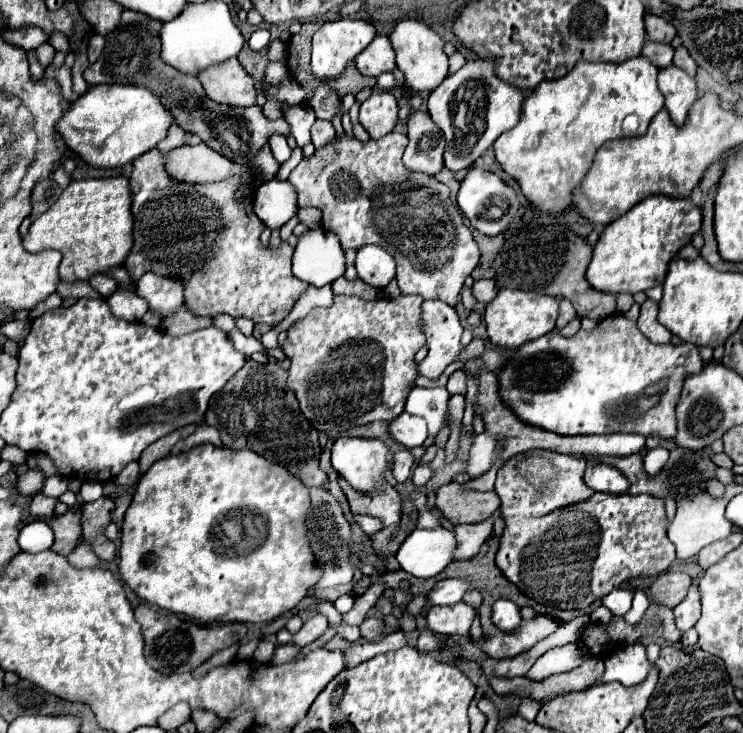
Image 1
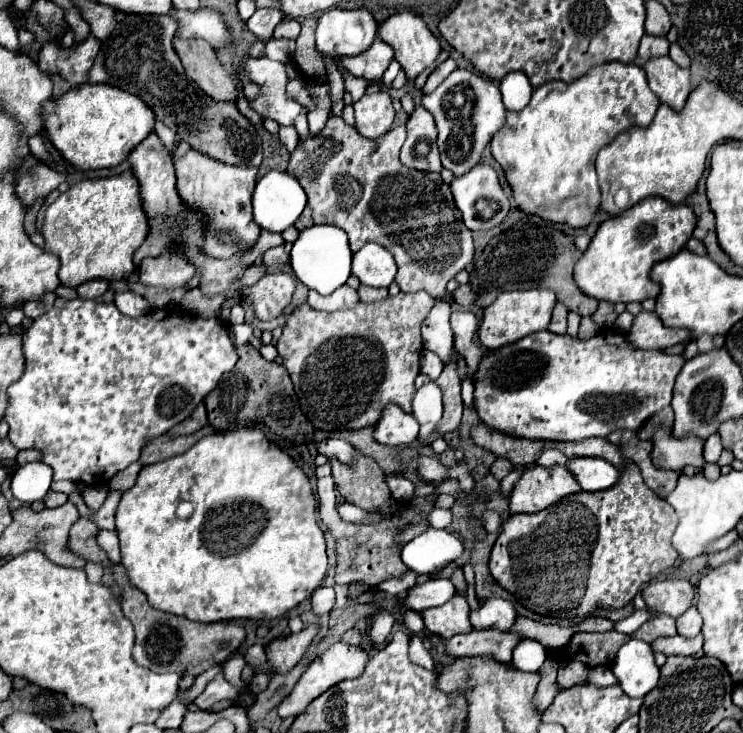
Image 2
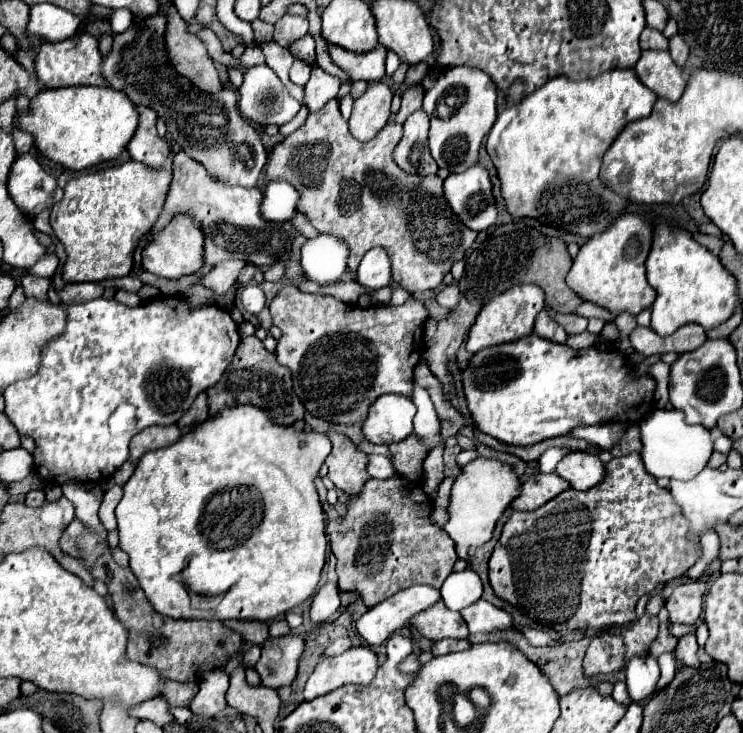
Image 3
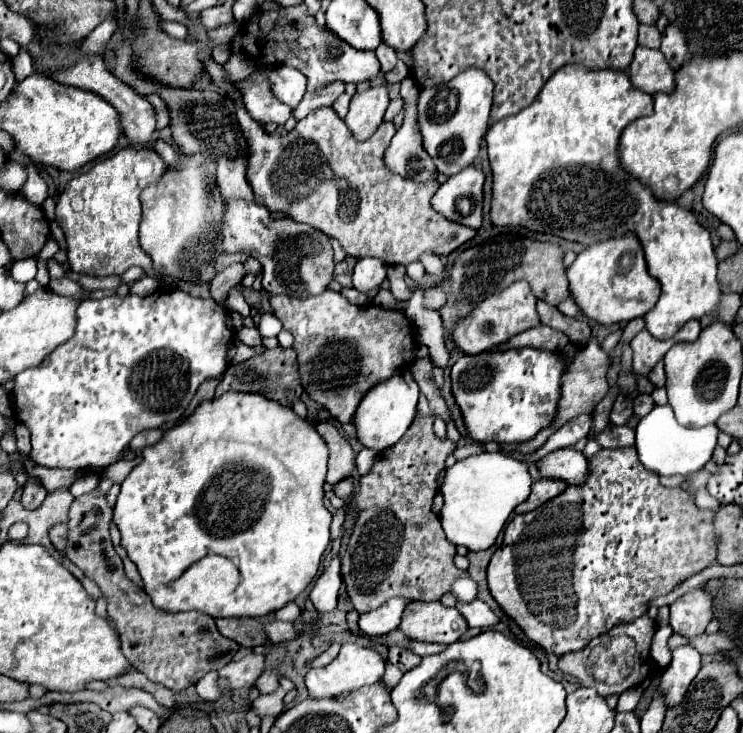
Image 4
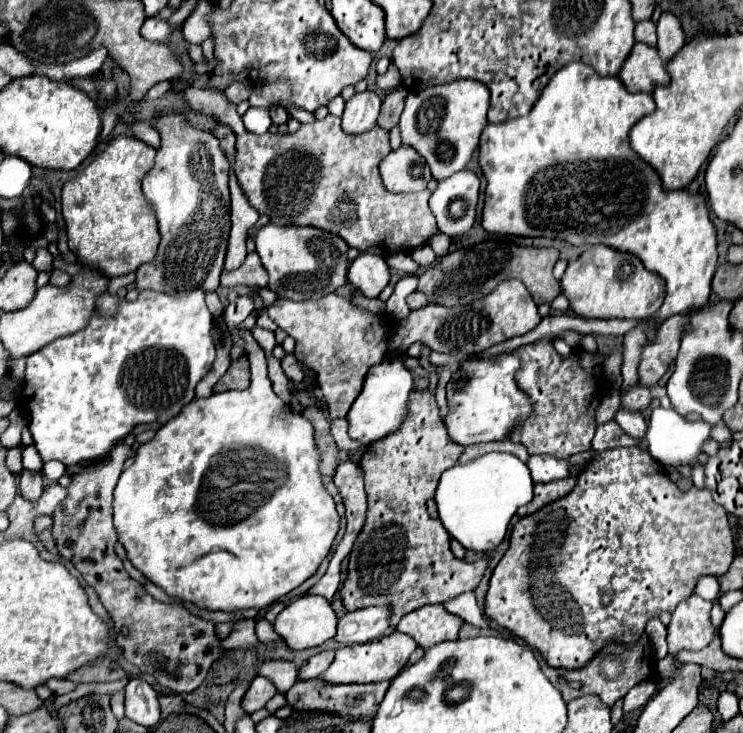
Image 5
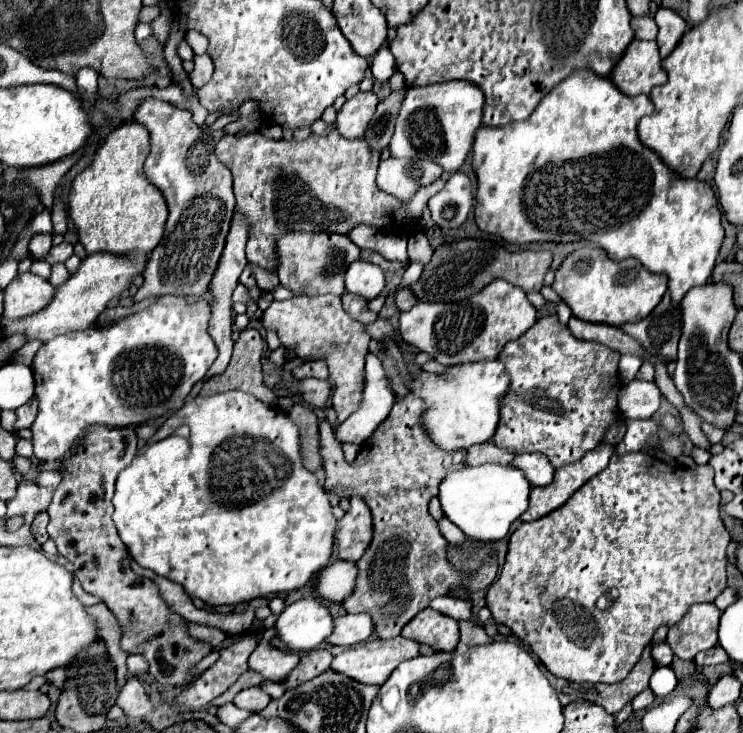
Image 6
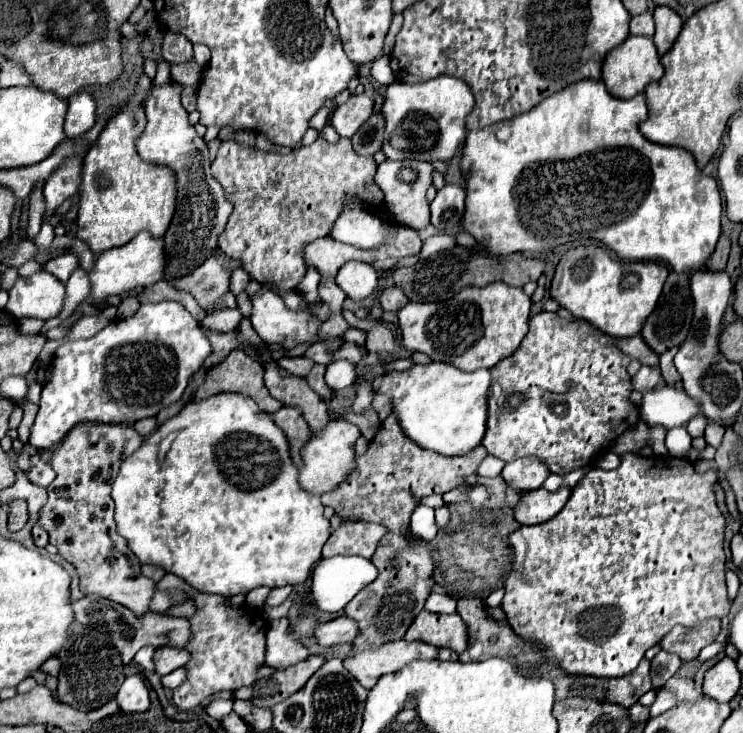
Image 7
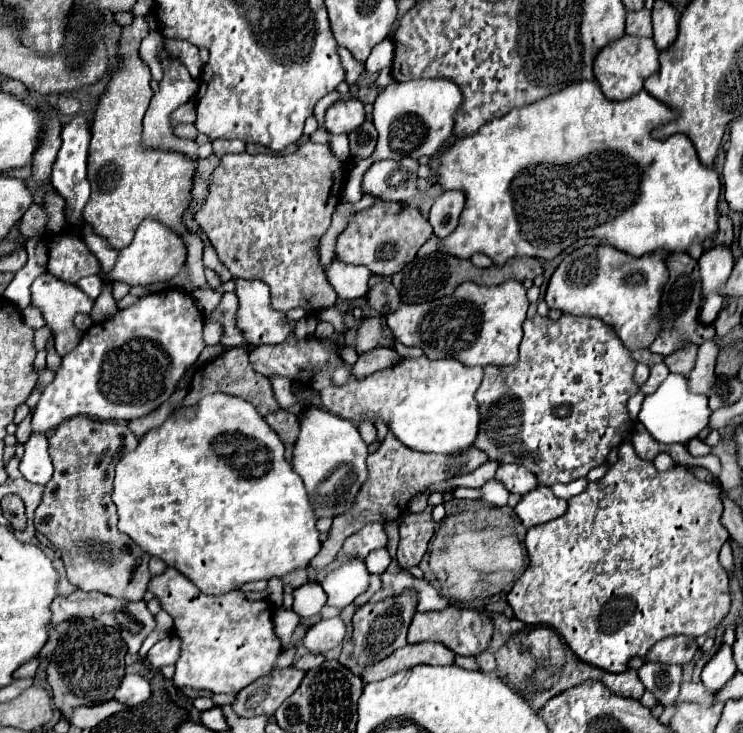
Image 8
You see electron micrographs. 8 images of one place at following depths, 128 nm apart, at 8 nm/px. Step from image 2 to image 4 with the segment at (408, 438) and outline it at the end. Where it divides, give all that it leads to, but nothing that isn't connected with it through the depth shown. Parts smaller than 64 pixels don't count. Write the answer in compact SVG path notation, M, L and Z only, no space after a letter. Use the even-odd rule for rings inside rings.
M410 370L398 372L394 380L388 380L388 384L378 384L378 388L372 388L356 412L356 432L358 440L376 452L382 452L390 446L394 446L404 432L410 428L416 416L416 404L418 404L418 384L414 382Z

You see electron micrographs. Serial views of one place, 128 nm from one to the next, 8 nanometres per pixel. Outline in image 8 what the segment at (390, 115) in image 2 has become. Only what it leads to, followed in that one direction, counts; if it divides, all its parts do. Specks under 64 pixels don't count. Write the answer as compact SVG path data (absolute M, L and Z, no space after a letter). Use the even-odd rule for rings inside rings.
M358 98L338 100L326 110L326 130L330 134L350 134L364 122L364 104Z

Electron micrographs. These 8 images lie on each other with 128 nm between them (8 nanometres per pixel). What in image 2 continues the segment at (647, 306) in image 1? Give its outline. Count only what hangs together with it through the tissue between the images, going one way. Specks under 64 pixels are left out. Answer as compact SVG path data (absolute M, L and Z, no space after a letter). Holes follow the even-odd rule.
M642 310L636 318L634 324L628 332L628 340L638 346L638 348L646 348L646 350L664 350L668 346L674 346L678 342L688 342L690 340L690 332L682 330L682 328L668 328L662 324L662 320L658 318L656 312L648 312Z

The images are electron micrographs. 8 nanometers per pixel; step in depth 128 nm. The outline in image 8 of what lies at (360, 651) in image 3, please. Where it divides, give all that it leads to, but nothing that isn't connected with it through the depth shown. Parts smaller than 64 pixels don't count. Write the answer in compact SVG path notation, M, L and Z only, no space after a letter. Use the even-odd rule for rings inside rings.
M420 642L420 644L406 644L404 648L394 650L384 660L372 664L362 672L362 682L370 684L374 680L382 680L392 676L394 672L418 666L418 664L452 664L454 652L448 650L444 644L438 642Z

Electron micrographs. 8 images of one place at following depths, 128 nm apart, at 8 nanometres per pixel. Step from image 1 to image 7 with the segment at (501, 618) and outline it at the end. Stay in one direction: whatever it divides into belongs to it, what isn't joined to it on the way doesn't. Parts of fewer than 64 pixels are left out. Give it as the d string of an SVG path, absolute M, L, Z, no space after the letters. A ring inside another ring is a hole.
M430 594L424 610L436 612L436 614L454 614L456 612L456 598L442 596L442 594Z

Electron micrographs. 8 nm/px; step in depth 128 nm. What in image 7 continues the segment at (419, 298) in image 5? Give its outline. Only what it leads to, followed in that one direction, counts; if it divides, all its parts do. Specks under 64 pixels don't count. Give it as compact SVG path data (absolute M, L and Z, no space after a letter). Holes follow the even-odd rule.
M390 286L390 288L386 288L386 290L380 294L380 304L382 304L384 310L394 310L394 312L396 312L396 310L404 308L406 302L408 302L408 298L406 298L406 294L402 292L402 288L398 288L398 286Z

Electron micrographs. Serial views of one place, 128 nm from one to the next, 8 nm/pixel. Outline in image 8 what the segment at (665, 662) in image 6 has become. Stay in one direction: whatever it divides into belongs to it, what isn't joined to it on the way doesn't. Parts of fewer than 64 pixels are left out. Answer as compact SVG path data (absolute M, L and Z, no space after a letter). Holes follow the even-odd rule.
M646 662L638 676L646 690L650 690L660 704L672 706L682 679L682 667L678 664L662 664L662 662Z

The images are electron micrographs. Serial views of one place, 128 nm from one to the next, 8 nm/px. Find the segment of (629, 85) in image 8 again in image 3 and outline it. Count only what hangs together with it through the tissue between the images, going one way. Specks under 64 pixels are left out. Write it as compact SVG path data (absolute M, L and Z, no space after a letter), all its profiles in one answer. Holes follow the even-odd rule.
M644 50L634 70L644 86L648 86L660 98L678 102L684 94L686 80L682 76L682 68L678 68L664 50Z

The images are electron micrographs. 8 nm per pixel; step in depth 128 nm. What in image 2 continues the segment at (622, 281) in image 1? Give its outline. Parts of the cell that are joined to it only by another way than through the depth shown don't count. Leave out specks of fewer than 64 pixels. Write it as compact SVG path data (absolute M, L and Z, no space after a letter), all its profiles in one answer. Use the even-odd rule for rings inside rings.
M658 196L646 198L620 216L612 216L600 224L588 250L582 254L584 258L574 268L574 280L588 296L612 304L656 298L660 284L650 278L652 266L678 254L692 238L694 228L696 216L690 206L674 206Z

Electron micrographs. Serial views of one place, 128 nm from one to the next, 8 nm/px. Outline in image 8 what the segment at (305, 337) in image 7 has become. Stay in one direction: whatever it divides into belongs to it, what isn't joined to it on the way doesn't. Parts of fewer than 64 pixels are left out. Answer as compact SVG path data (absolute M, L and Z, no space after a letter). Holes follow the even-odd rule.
M236 280L240 308L238 328L254 346L282 344L294 330L294 322L270 306L270 288L258 280Z

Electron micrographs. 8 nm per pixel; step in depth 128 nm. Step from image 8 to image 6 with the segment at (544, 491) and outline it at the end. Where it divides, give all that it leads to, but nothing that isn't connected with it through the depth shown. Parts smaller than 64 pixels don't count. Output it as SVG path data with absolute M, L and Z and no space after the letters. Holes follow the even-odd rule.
M602 442L594 450L586 452L584 458L580 458L578 462L558 468L552 484L542 488L532 488L530 506L520 518L524 522L538 520L548 512L556 510L558 506L562 506L586 480L590 480L594 474L602 472L608 466L612 452L614 452L614 446L608 446Z

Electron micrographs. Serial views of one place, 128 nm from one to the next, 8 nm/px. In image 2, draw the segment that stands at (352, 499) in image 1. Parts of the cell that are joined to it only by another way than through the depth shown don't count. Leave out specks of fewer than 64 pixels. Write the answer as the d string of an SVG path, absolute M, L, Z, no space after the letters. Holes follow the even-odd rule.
M358 454L356 466L344 466L338 460L330 460L332 478L346 502L362 510L380 510L392 502L392 492L384 480L380 466L362 454Z

